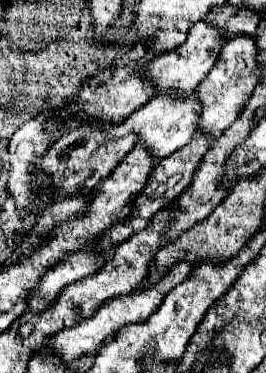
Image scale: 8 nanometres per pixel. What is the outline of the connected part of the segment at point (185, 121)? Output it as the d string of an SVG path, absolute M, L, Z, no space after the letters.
M169 94L153 96L141 110L133 112L125 122L117 124L107 132L107 138L121 138L127 134L137 134L139 142L149 150L153 158L165 158L177 150L181 150L185 144L189 144L197 136L197 118L199 118L199 104L195 102L197 94L179 100Z

